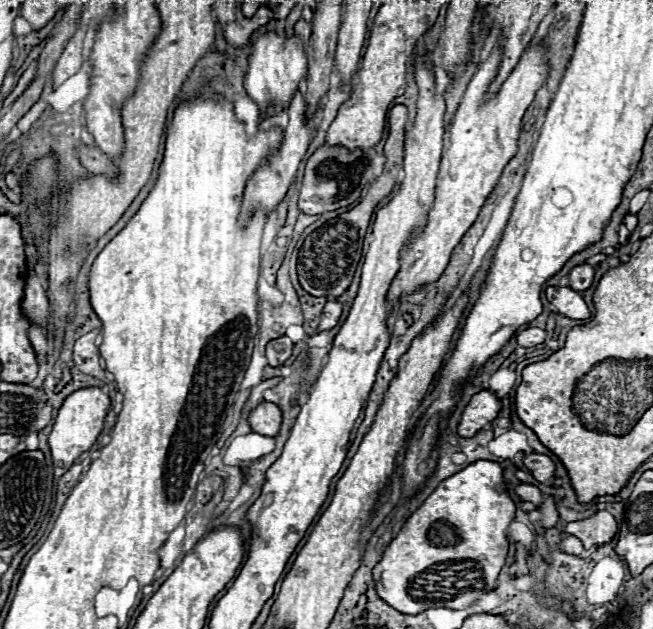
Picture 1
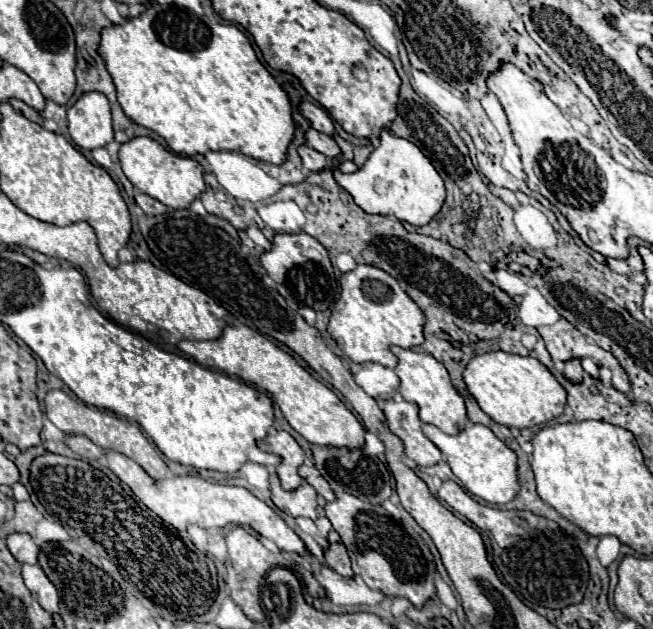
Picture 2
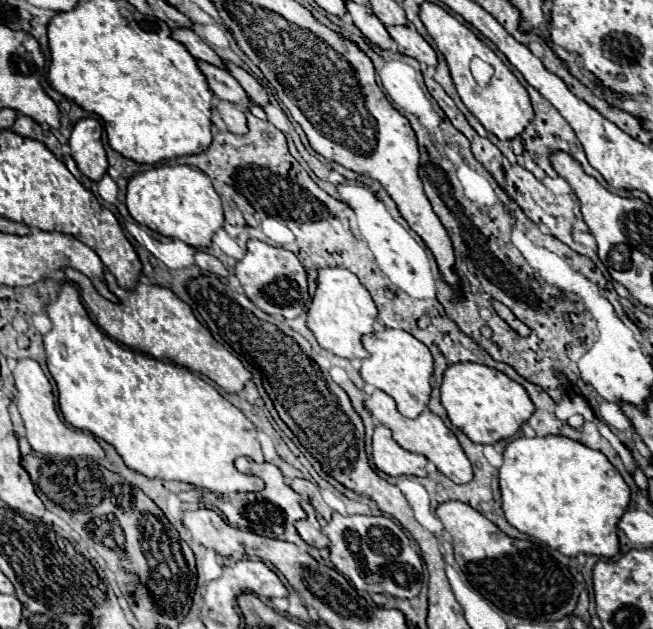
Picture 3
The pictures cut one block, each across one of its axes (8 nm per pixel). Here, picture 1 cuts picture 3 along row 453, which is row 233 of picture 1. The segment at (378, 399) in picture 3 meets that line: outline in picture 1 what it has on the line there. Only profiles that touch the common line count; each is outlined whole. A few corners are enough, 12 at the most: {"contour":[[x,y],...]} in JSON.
{"contour":[[500,46],[444,134],[426,226],[386,302],[436,282],[516,154],[548,76],[528,48],[484,102]]}

